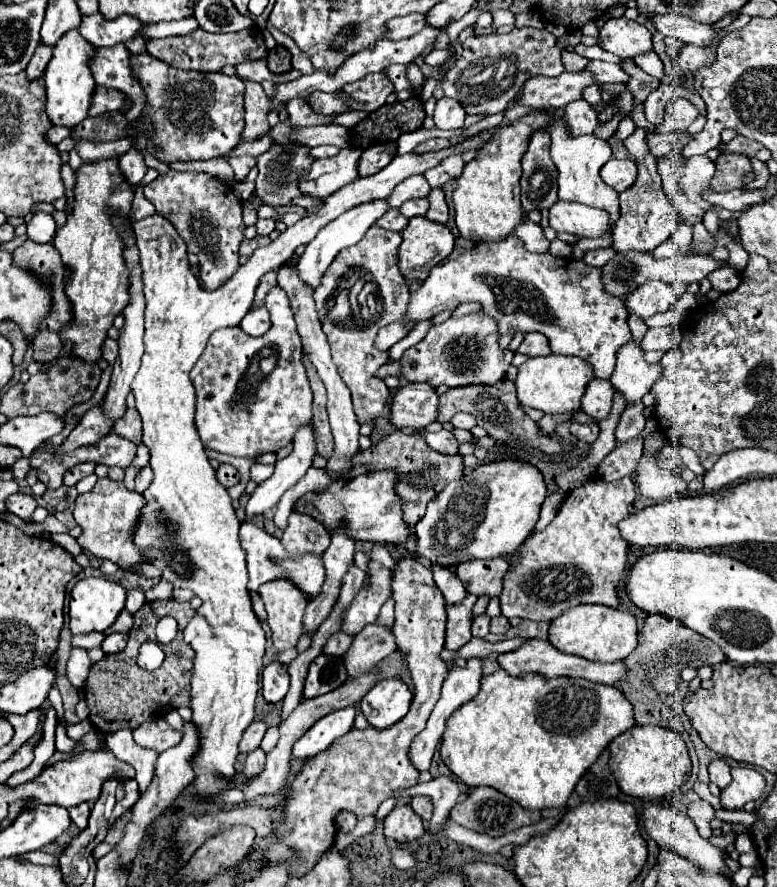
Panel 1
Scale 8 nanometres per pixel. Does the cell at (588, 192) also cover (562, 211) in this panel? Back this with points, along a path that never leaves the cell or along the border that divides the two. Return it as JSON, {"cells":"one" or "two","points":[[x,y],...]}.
{"cells":"two","points":[[559,200],[578,202],[584,204],[585,206],[592,206],[593,208],[600,208],[601,210],[604,210],[608,214],[609,224],[612,227]]}

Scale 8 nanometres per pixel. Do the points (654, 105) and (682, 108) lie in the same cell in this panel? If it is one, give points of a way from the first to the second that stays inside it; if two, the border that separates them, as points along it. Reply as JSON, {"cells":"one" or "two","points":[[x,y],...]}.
{"cells":"two","points":[[656,127],[659,127],[664,122],[668,101],[678,95],[690,100],[698,108],[700,115]]}

